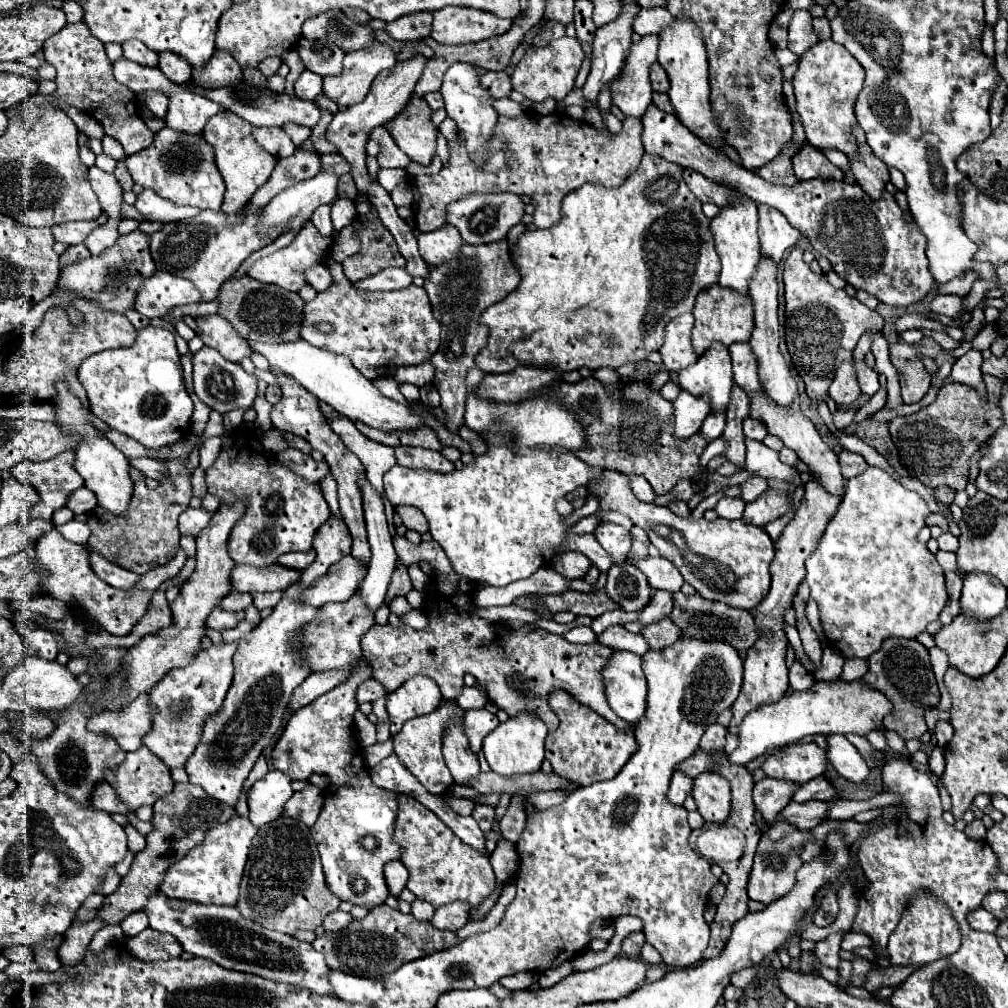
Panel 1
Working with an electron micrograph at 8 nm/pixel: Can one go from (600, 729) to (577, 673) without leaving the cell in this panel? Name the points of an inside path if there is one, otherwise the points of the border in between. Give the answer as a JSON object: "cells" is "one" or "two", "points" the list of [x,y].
{"cells":"two","points":[[555,692],[556,690],[568,691],[578,702],[589,706],[594,712],[606,718],[608,722],[616,725],[616,728],[625,731],[628,729]]}

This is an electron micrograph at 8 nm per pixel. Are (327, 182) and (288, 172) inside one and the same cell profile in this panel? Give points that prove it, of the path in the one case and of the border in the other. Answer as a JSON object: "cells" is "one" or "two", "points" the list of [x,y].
{"cells":"two","points":[[264,207],[282,190],[295,186],[304,180],[315,178],[316,174],[319,174],[321,171]]}

